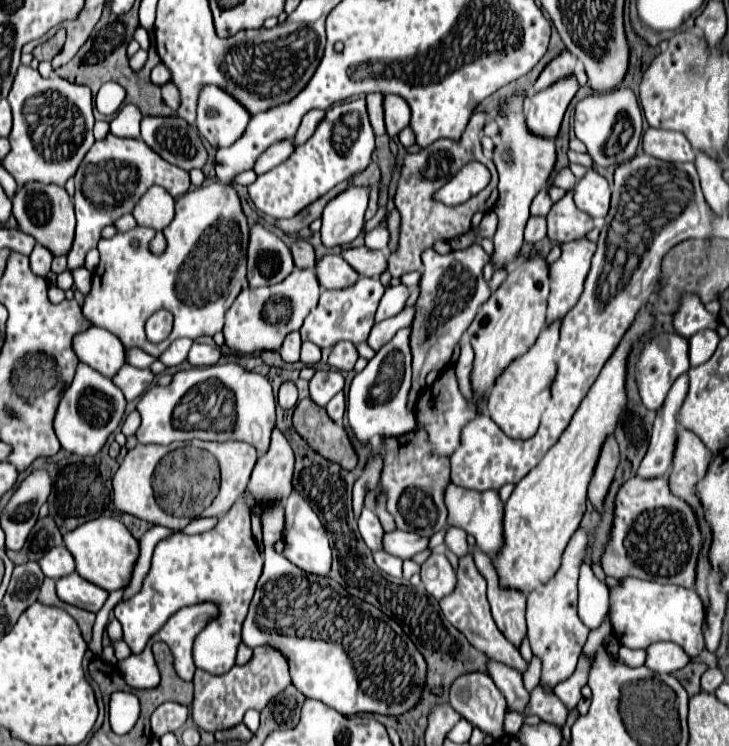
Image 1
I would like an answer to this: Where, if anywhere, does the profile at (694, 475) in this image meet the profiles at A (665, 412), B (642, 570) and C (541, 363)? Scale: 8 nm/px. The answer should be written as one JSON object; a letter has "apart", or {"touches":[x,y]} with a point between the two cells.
{"A":{"touches":[674,451]},"B":{"touches":[672,491]},"C":"apart"}

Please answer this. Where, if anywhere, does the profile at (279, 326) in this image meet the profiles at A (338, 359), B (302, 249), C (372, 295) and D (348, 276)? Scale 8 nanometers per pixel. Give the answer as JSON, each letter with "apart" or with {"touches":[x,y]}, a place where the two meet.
{"A":"apart","B":{"touches":[304,268]},"C":{"touches":[311,310]},"D":{"touches":[317,278]}}

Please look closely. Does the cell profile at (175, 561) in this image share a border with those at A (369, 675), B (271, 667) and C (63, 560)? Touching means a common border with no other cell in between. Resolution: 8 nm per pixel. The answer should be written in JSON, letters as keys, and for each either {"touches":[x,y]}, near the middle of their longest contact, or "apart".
{"A":{"touches":[251,598]},"B":{"touches":[214,673]},"C":"apart"}

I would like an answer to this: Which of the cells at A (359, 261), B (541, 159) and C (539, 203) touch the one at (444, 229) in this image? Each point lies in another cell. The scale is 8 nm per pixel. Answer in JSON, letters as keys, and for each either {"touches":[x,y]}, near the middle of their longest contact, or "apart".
{"A":{"touches":[387,261]},"B":{"touches":[498,182]},"C":"apart"}

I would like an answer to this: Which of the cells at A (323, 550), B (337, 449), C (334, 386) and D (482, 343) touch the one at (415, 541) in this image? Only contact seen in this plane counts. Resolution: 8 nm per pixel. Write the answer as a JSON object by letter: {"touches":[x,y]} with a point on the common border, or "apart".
{"A":"apart","B":"apart","C":"apart","D":"apart"}

